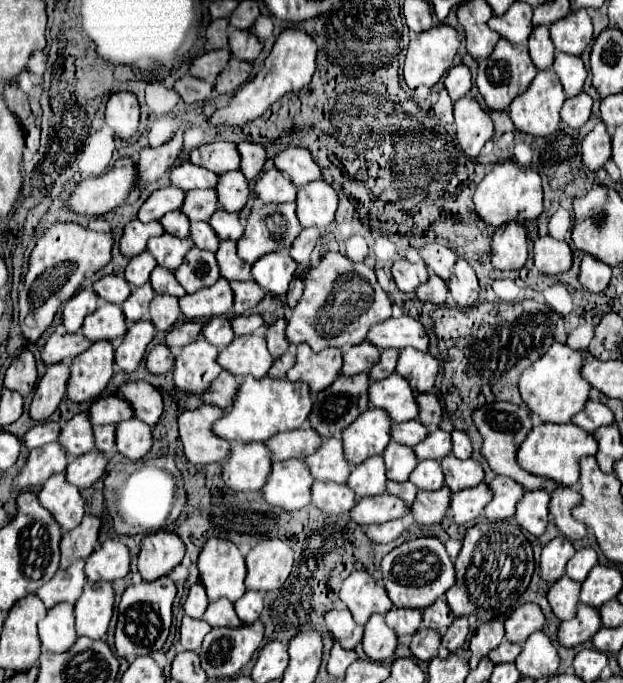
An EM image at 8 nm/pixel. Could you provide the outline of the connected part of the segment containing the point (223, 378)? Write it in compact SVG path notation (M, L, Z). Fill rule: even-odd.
M221 372L217 376L217 380L213 380L213 384L209 386L209 392L203 392L199 394L199 400L203 404L211 404L211 406L219 406L219 408L229 408L233 404L233 398L235 398L235 392L239 388L239 382L233 374L229 372Z

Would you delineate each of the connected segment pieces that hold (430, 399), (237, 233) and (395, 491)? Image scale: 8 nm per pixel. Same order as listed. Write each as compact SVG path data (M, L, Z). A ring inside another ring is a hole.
M433 392L417 394L417 404L421 410L421 422L428 428L439 428L439 422L443 419L444 409L438 395ZM429 410L429 412L427 412ZM427 412L427 414L425 414Z
M219 208L209 218L209 226L213 228L213 232L221 240L233 240L233 242L237 242L243 236L243 226L239 224L239 216L237 214L229 214L223 208Z
M389 482L387 484L387 492L397 496L397 498L401 498L401 500L405 500L407 504L411 504L411 500L415 500L417 488L413 484L409 484L409 482L399 482L399 484L397 482Z

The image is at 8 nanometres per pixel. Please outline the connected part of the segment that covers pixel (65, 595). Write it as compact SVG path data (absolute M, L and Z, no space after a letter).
M77 560L77 564L69 566L67 570L59 570L53 580L49 580L45 586L37 590L37 596L45 604L45 608L53 608L55 604L69 602L75 604L83 592L85 586L85 572L83 572L83 560Z

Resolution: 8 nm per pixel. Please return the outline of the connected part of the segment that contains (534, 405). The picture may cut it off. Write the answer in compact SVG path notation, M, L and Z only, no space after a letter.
M557 342L549 348L549 352L545 352L545 356L541 356L541 360L525 368L525 372L519 376L519 394L521 400L527 404L531 416L537 416L541 422L547 424L565 424L585 406L591 386L581 376L583 362L585 360L581 352Z

